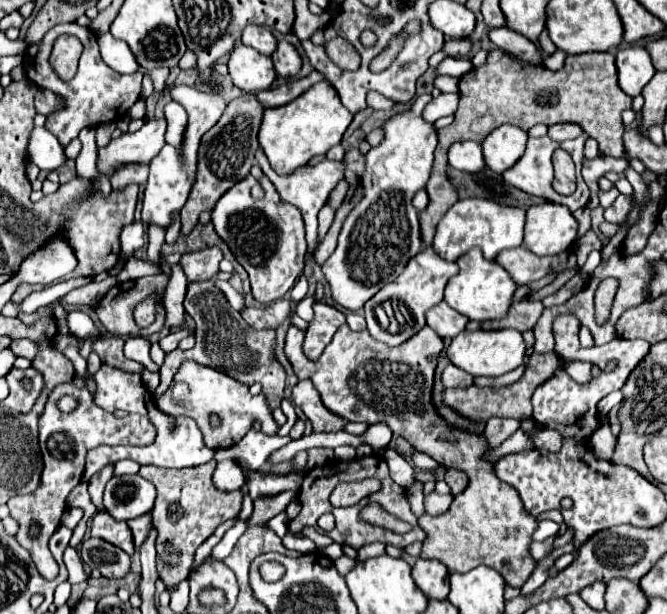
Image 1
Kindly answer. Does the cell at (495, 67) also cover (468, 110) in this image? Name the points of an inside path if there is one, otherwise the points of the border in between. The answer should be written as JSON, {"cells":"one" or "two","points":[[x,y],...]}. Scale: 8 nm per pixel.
{"cells":"one","points":[[473,95]]}

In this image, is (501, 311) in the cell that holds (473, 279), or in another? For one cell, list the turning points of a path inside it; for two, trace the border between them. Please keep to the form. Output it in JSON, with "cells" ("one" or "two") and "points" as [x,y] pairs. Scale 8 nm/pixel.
{"cells":"one","points":[[486,287]]}

